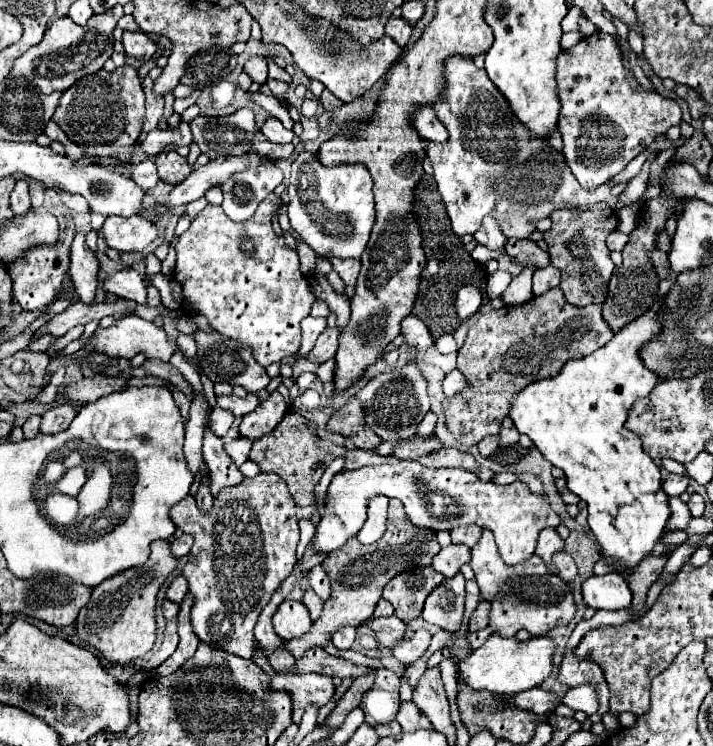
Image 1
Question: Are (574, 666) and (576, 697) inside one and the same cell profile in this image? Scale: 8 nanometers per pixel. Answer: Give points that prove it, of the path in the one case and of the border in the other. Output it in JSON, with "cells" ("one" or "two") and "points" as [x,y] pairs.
{"cells":"two","points":[[569,687],[577,687],[585,684],[593,685],[595,687],[595,690],[597,691],[600,700],[600,708],[598,713]]}

